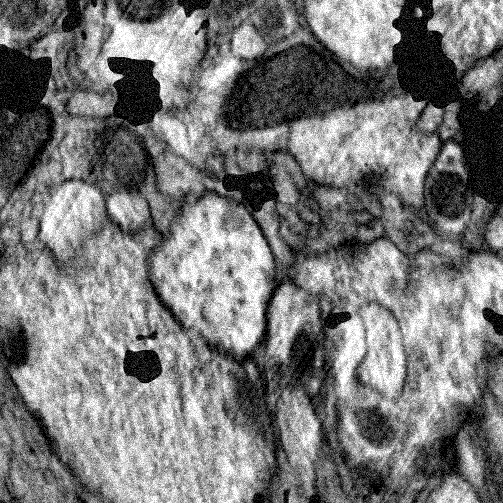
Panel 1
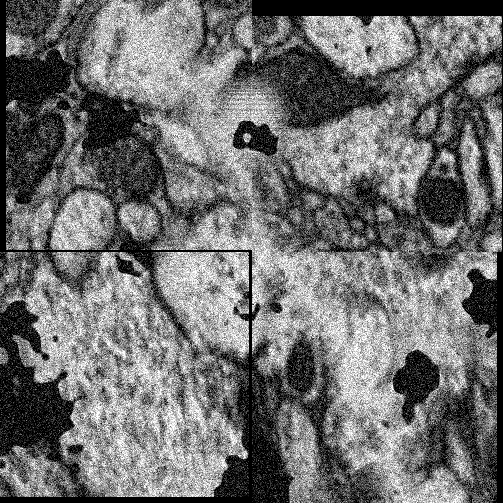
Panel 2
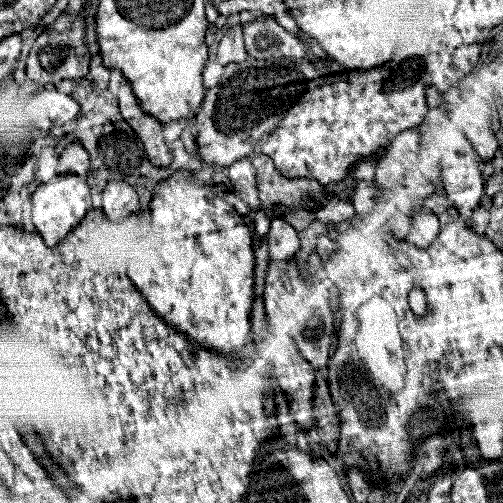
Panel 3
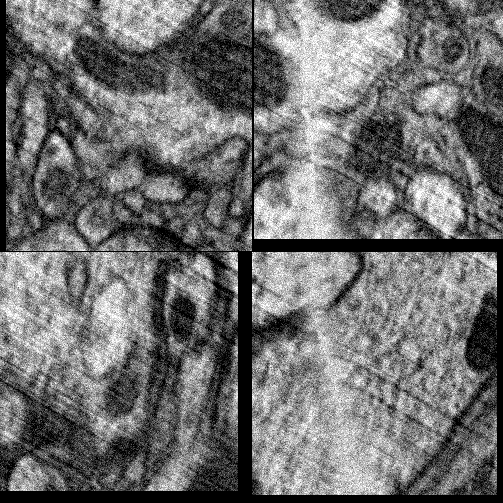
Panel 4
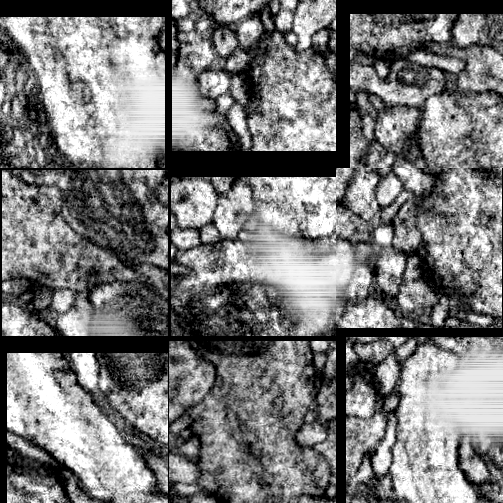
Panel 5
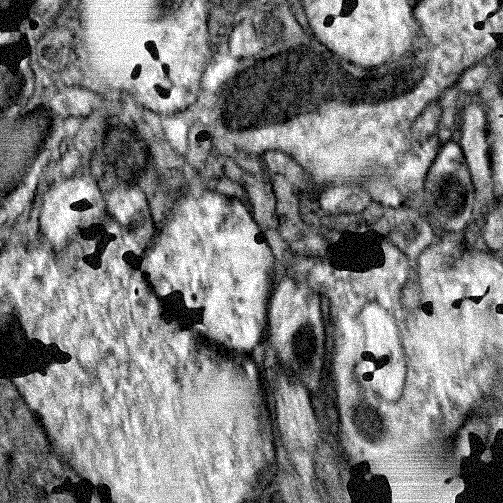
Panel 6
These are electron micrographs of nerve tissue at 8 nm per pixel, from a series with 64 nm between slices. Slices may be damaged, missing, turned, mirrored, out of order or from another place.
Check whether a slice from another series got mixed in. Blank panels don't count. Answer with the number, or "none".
5

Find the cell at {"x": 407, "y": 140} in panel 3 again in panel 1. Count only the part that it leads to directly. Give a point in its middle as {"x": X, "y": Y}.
{"x": 434, "y": 113}

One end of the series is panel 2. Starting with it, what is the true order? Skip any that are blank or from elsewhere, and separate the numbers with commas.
2, 1, 6, 4, 3

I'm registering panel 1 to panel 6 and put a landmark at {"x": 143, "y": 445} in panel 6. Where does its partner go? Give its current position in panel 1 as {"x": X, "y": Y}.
{"x": 143, "y": 445}

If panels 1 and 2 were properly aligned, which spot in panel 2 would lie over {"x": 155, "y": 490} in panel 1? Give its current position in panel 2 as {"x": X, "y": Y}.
{"x": 157, "y": 492}

